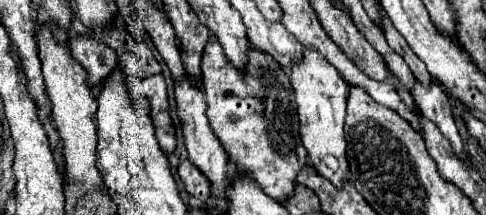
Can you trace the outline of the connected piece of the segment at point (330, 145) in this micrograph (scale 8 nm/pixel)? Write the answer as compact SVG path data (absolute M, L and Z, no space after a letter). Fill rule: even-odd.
M305 51L303 63L291 71L291 85L297 97L297 113L299 113L299 135L301 143L307 149L309 165L315 171L329 179L337 189L345 187L347 181L347 157L345 157L345 135L343 135L343 121L345 121L345 105L347 105L347 83L339 79L339 73L331 63L323 61L321 55L315 51Z

